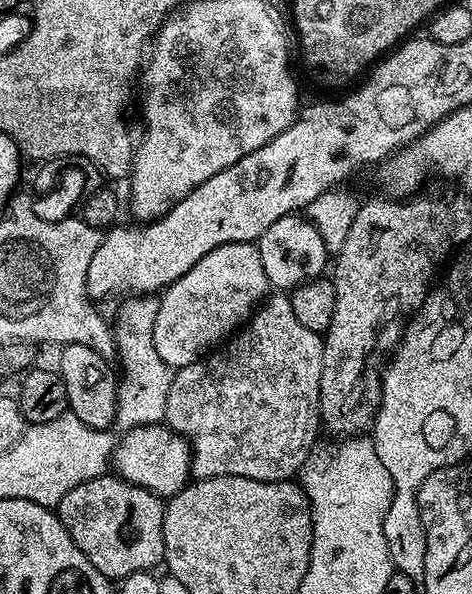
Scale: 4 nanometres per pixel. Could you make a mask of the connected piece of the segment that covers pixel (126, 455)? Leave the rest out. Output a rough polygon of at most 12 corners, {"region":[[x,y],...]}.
{"region":[[165,423],[117,441],[112,468],[159,498],[191,479],[190,444]]}

